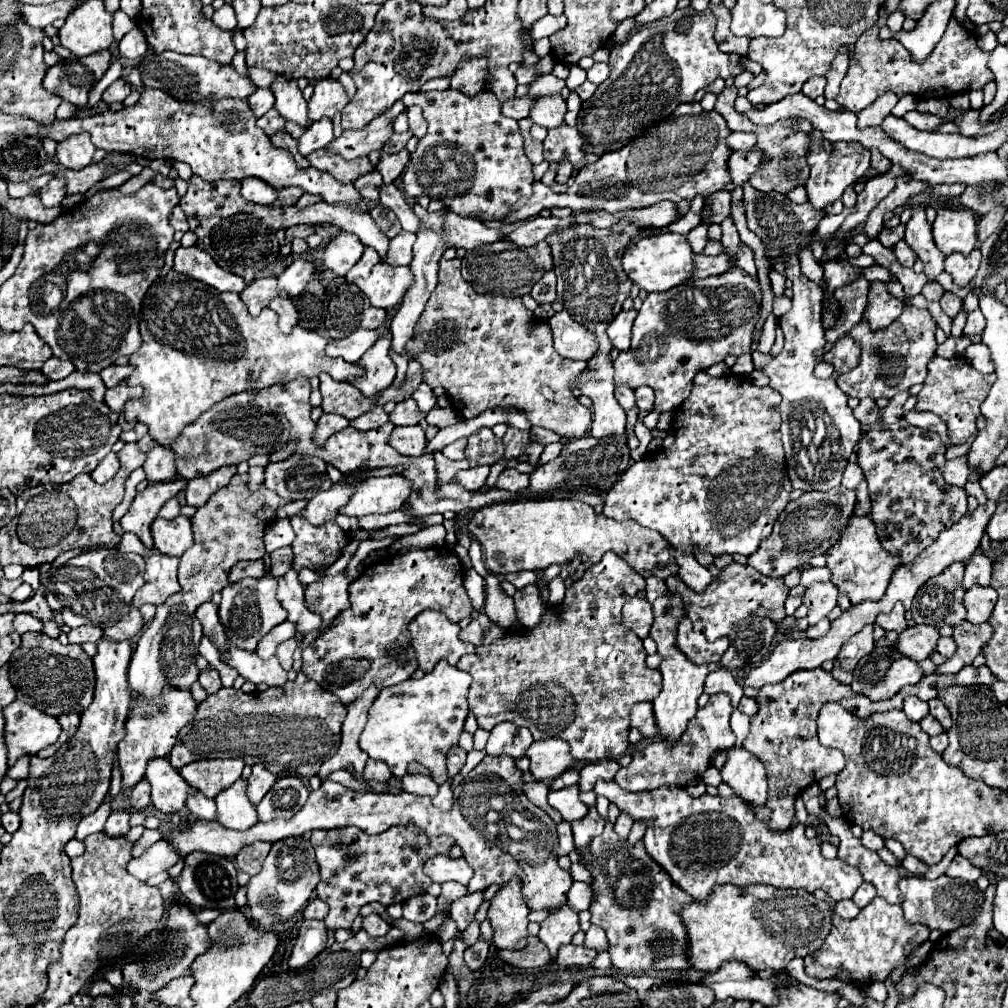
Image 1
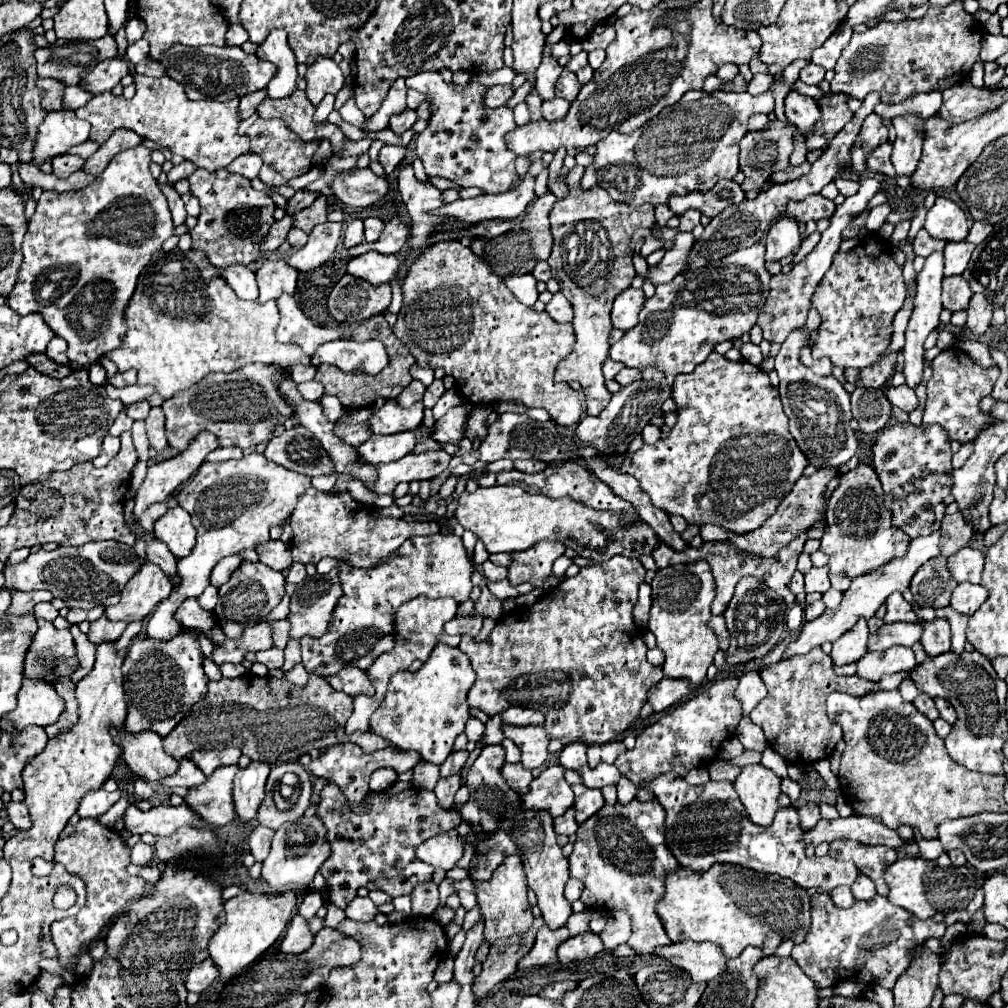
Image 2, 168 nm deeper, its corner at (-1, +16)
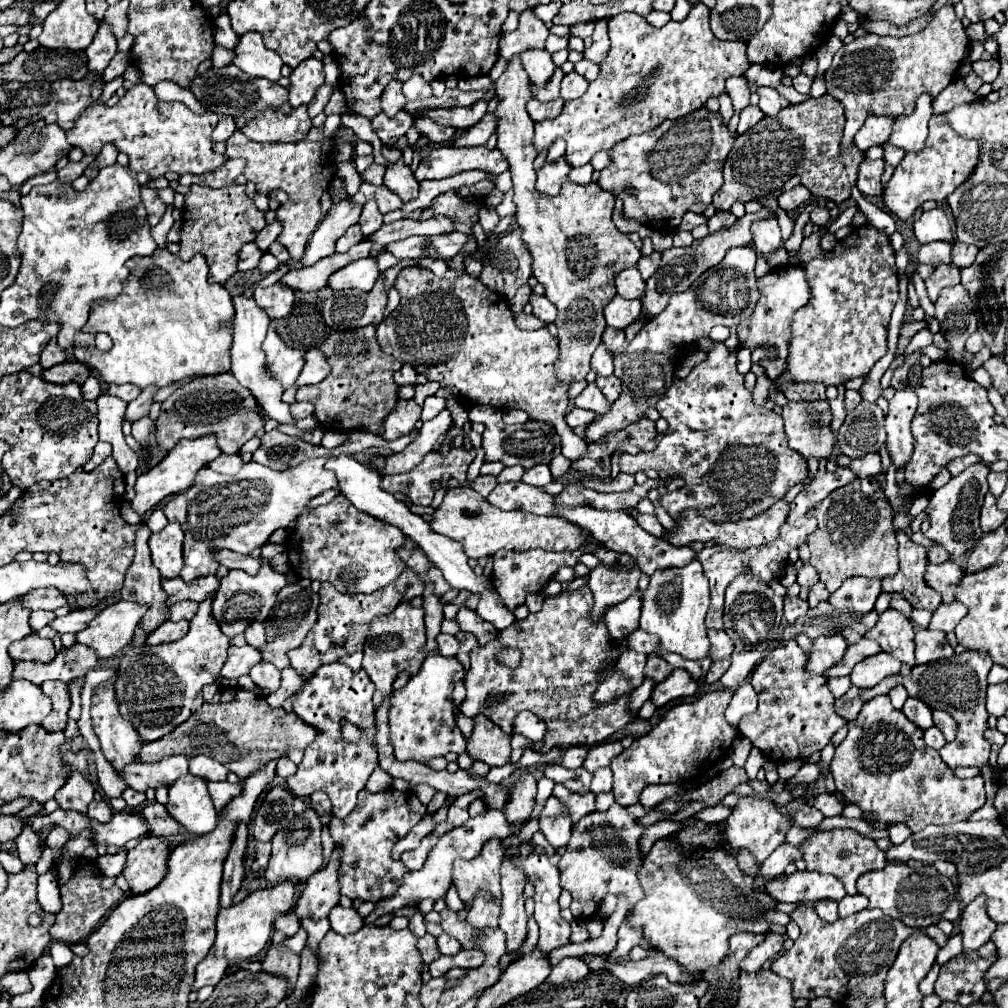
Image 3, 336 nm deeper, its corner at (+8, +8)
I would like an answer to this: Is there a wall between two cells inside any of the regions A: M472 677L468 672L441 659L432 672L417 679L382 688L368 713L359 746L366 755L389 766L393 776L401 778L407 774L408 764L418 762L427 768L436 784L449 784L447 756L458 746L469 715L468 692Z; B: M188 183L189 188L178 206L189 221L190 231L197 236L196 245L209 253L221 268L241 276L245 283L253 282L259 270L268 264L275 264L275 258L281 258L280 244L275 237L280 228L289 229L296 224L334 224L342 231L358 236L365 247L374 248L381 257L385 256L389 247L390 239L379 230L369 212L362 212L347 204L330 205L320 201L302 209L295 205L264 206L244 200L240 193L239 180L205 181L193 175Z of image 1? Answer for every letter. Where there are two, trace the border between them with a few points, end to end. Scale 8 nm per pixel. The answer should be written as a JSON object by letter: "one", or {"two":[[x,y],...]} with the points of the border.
{"A":"one","B":"one"}

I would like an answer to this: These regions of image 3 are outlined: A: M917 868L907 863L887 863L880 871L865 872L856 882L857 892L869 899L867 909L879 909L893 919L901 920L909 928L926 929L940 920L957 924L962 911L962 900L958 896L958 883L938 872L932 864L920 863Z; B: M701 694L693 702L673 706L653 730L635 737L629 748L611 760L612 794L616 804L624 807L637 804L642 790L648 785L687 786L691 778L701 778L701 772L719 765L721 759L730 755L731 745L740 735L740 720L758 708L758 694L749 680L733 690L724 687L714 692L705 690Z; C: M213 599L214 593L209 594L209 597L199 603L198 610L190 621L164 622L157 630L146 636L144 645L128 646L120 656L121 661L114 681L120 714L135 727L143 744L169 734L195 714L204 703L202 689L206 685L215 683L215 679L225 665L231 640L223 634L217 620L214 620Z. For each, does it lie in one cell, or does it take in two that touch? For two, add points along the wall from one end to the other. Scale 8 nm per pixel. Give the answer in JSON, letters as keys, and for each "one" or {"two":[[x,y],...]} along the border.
{"A":"one","B":{"two":[[733,690],[728,706],[723,714],[730,723],[737,727]]},"C":{"two":[[189,621],[187,631],[178,639],[154,645],[144,645]]}}

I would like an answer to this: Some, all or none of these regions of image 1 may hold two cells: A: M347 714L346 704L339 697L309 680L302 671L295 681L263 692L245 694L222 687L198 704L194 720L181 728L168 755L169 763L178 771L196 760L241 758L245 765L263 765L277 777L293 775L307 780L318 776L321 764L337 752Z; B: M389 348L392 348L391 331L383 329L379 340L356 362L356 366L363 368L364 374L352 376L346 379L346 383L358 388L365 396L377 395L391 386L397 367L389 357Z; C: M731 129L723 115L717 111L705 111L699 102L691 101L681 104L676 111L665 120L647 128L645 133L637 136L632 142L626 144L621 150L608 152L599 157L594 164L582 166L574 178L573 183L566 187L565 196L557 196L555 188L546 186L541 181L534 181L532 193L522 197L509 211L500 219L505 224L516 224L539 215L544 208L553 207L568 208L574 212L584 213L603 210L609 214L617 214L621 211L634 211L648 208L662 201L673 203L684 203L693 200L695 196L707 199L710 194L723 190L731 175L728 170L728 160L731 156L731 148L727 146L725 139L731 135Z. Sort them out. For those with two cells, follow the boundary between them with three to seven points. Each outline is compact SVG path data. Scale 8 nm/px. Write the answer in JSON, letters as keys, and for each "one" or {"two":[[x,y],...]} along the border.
{"A":"one","B":"one","C":"one"}

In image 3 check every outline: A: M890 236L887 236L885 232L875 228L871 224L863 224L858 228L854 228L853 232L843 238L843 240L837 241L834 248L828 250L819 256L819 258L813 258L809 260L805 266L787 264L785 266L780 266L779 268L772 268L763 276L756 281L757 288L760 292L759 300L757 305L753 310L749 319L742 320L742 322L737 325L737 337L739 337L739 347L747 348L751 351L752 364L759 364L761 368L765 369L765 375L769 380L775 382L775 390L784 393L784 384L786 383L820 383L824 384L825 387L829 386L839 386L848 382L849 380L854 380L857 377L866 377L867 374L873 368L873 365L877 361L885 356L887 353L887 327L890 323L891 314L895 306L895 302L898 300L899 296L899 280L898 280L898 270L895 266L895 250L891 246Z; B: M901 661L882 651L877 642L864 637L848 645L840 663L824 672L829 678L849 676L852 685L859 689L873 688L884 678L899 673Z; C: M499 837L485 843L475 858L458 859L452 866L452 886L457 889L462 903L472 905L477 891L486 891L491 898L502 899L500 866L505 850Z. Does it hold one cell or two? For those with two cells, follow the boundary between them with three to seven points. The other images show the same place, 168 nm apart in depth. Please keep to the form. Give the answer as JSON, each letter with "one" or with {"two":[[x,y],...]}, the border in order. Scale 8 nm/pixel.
{"A":{"two":[[802,266],[809,296],[792,316],[785,366],[776,381]]},"B":{"two":[[881,651],[862,659],[852,668],[849,675]]},"C":"one"}

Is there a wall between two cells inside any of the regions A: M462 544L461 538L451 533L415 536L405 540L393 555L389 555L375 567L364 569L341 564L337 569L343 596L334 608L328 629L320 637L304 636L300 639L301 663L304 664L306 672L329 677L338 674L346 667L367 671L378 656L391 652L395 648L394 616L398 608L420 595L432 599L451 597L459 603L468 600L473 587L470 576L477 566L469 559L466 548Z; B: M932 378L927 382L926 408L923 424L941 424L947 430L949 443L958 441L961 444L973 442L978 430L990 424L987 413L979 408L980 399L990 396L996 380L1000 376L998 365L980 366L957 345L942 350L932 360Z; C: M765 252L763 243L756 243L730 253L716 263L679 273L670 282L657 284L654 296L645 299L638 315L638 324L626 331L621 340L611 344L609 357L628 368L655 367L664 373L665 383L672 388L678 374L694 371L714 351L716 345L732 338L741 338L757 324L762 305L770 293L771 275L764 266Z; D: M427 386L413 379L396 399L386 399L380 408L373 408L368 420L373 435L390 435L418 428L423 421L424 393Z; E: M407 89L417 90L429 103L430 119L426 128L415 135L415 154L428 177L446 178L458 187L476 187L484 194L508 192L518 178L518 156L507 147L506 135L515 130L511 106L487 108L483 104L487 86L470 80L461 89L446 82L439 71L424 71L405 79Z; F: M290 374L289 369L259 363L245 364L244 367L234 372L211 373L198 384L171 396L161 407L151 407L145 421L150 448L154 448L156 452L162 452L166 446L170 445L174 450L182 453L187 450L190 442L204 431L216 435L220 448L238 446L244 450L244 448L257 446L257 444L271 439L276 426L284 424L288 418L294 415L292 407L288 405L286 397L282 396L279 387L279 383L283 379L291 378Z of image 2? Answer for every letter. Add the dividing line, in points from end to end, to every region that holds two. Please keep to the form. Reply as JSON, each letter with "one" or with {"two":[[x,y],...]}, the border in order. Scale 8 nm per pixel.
{"A":"one","B":"one","C":"one","D":{"two":[[395,399],[401,407],[408,407],[416,401],[420,401]]},"E":"one","F":{"two":[[161,407],[164,416],[165,436],[169,444]]}}

